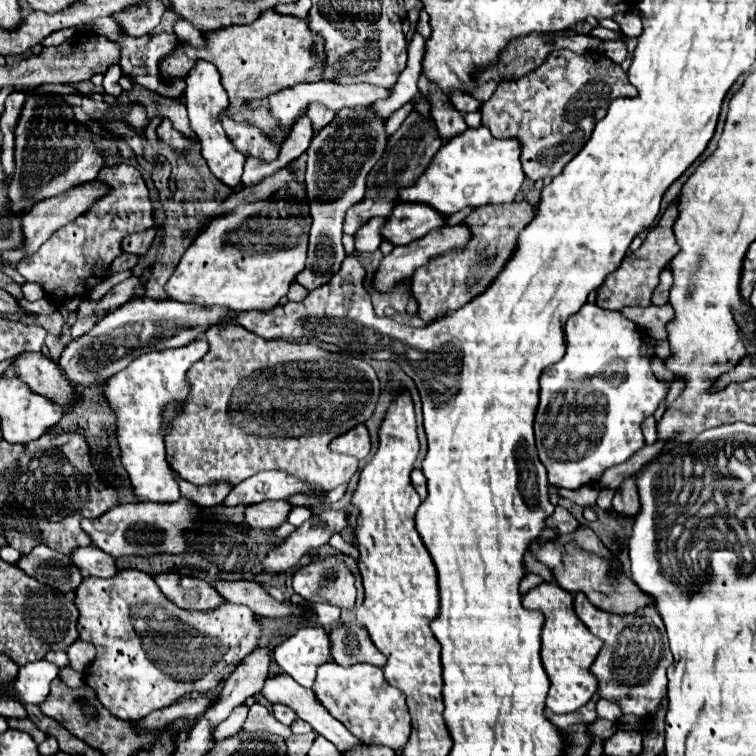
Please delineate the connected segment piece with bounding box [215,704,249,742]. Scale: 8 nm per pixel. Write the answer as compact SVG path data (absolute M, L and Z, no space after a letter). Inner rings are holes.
M239 704L239 706L229 714L229 718L223 720L223 722L219 724L219 728L215 728L215 740L219 742L219 740L223 740L223 738L227 738L227 736L237 734L237 732L243 728L243 722L245 722L245 718L247 718L247 712L249 712L249 708L247 708L245 704Z

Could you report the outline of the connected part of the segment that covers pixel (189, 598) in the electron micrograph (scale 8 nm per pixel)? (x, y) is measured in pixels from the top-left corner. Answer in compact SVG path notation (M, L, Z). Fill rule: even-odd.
M175 572L157 574L153 578L159 584L161 592L171 602L175 602L179 608L209 612L209 610L219 608L219 604L225 602L225 598L211 584L207 584L205 580L179 576Z

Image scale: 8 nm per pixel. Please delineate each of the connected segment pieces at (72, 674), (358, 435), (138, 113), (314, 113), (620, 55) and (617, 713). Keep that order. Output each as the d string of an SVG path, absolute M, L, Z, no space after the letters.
M65 666L63 670L61 670L61 680L67 684L67 686L73 686L73 688L79 688L79 686L83 686L85 684L85 680L83 680L83 674L79 674L79 672L75 672L73 668L69 668L69 666Z
M359 424L359 426L351 428L347 434L335 438L331 442L331 450L341 452L341 454L351 454L359 460L367 458L369 450L371 450L371 438L369 438L369 432L367 432L365 424Z
M133 104L127 112L127 120L133 124L133 126L143 126L145 124L145 108L141 104Z
M311 104L311 108L307 108L307 116L311 118L313 128L319 130L319 128L325 128L333 120L335 112L331 112L329 108L323 108L323 104Z
M603 40L603 42L599 44L599 50L601 50L607 58L615 60L615 64L621 64L621 62L627 58L627 46L625 46L623 40Z
M599 700L597 702L597 714L599 718L605 718L605 720L619 720L621 718L621 708L609 700Z

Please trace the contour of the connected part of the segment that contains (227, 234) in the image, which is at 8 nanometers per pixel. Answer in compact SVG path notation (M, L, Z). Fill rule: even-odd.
M293 178L287 182L287 218L265 218L261 214L251 214L239 220L239 208L221 214L209 222L209 226L193 240L179 260L173 276L169 278L165 290L169 298L179 302L197 302L201 306L225 306L233 312L241 310L271 310L279 304L281 296L287 294L295 276L305 268L307 242L311 228L311 212L307 192L303 182Z

